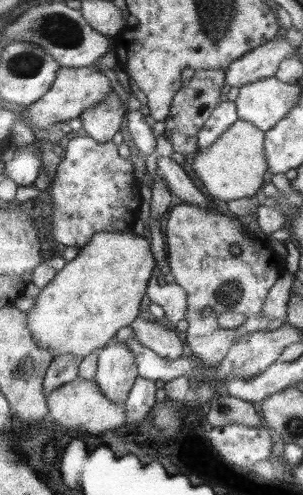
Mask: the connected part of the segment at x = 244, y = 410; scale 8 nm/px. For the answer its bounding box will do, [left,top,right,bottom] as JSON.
[206,395,260,428]

